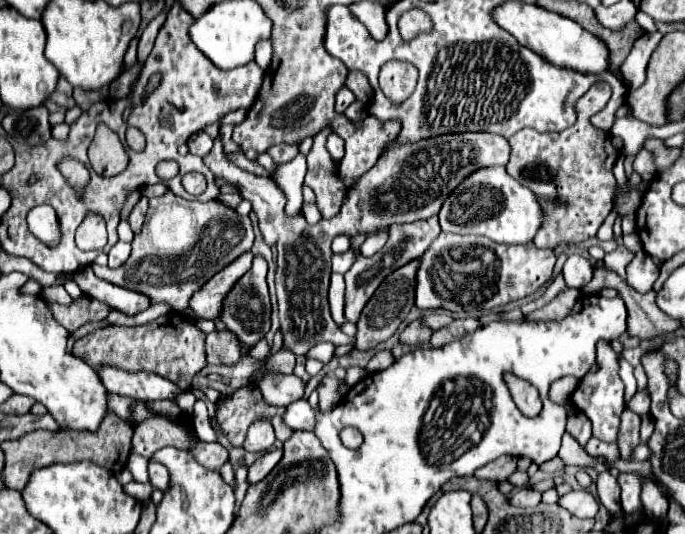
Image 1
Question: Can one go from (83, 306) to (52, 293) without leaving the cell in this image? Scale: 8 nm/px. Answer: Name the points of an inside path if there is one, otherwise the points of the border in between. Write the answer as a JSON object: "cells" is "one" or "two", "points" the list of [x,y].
{"cells":"two","points":[[45,300],[50,300],[51,302],[59,303],[62,305],[72,304],[75,300]]}

